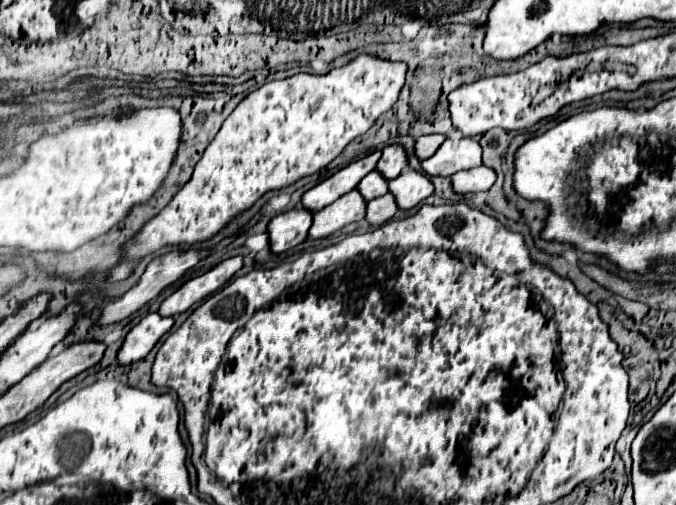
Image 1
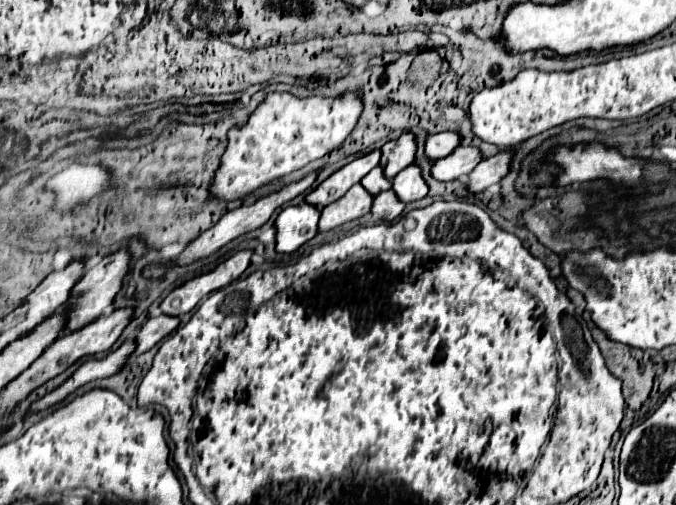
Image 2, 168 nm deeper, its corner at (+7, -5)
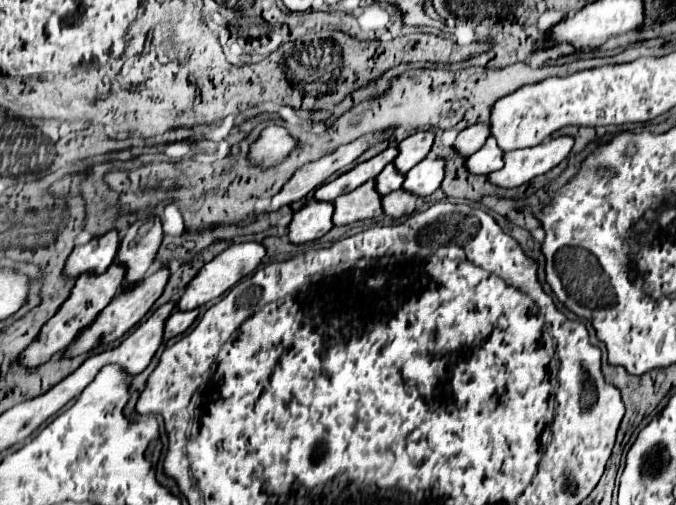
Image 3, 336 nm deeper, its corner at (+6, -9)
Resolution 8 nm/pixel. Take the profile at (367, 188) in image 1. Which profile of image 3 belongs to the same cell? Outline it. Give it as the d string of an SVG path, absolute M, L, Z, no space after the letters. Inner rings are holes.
M389 163L389 165L377 175L377 191L379 191L381 195L387 195L387 193L391 193L391 191L395 191L395 189L401 189L401 187L403 187L403 181L405 181L405 175L399 173L393 163Z

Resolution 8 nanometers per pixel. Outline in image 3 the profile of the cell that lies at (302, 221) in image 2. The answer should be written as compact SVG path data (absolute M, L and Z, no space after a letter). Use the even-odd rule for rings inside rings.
M313 201L301 207L291 225L289 225L289 239L291 243L307 243L323 237L333 227L333 203Z

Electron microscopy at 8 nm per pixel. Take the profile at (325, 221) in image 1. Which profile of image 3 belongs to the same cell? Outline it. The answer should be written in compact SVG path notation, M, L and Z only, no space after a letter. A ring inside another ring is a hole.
M375 179L365 181L357 189L337 197L333 205L335 205L335 213L333 213L335 225L349 225L355 221L379 217L383 213L381 195L377 193Z

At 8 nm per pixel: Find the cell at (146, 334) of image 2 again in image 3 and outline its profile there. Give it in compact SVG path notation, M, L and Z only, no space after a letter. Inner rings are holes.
M193 309L193 311L175 311L175 313L171 315L171 319L167 321L165 339L171 339L171 337L175 337L175 335L185 333L185 331L191 327L191 323L197 319L197 315L199 315L197 309Z

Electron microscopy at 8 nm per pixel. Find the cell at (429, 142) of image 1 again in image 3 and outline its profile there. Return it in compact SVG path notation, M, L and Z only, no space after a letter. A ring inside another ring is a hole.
M475 123L467 129L463 129L455 141L455 149L461 153L461 155L473 155L475 151L479 151L479 147L483 147L483 143L487 141L487 137L491 135L489 131L489 123Z

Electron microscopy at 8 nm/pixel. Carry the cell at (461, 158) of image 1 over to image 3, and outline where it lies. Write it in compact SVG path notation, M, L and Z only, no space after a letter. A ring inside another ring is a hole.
M493 137L487 139L487 143L467 159L467 169L475 175L487 175L503 167L503 151L499 149L497 141Z

